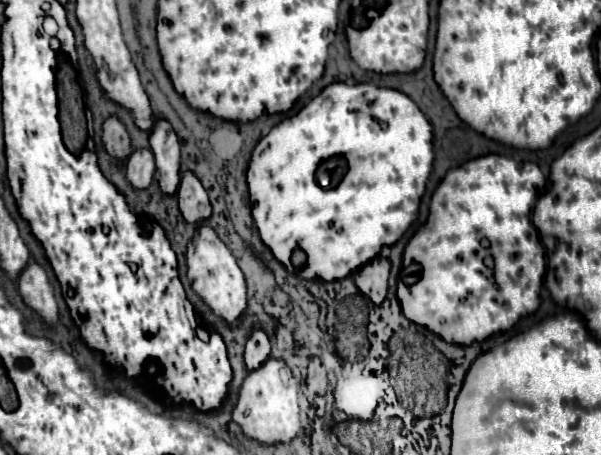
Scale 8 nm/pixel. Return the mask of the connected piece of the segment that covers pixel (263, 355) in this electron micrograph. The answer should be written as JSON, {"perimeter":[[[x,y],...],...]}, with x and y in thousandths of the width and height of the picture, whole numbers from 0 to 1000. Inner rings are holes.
{"perimeter":[[[423,723],[409,749],[409,811],[433,807],[449,785],[449,754],[439,723]]]}

